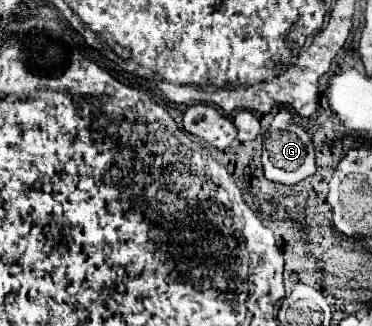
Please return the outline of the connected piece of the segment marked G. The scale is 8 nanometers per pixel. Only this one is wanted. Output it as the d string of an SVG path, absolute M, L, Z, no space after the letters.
M282 108L268 132L264 134L264 150L262 150L262 168L264 168L264 176L270 182L278 182L278 184L286 184L286 186L294 186L298 182L302 182L304 178L312 176L316 172L316 160L314 160L314 146L312 146L312 138L308 136L306 130L302 130L294 120L288 108Z

